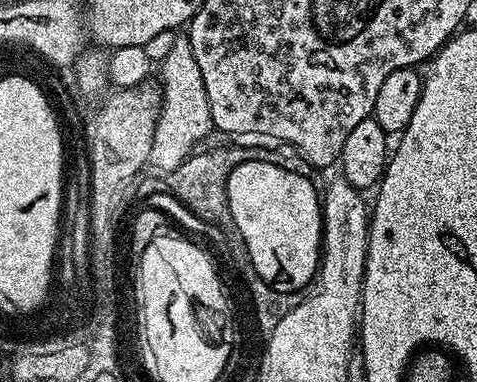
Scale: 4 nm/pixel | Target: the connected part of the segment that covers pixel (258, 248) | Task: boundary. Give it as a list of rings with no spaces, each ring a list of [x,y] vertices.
[[[265,157],[259,161],[243,161],[235,165],[235,169],[231,169],[227,177],[225,192],[231,209],[233,227],[245,242],[246,253],[249,254],[249,261],[254,266],[255,273],[271,289],[304,292],[304,287],[314,282],[319,270],[323,250],[323,203],[311,180],[309,175],[300,175],[291,169],[279,169],[279,165],[271,165]]]

